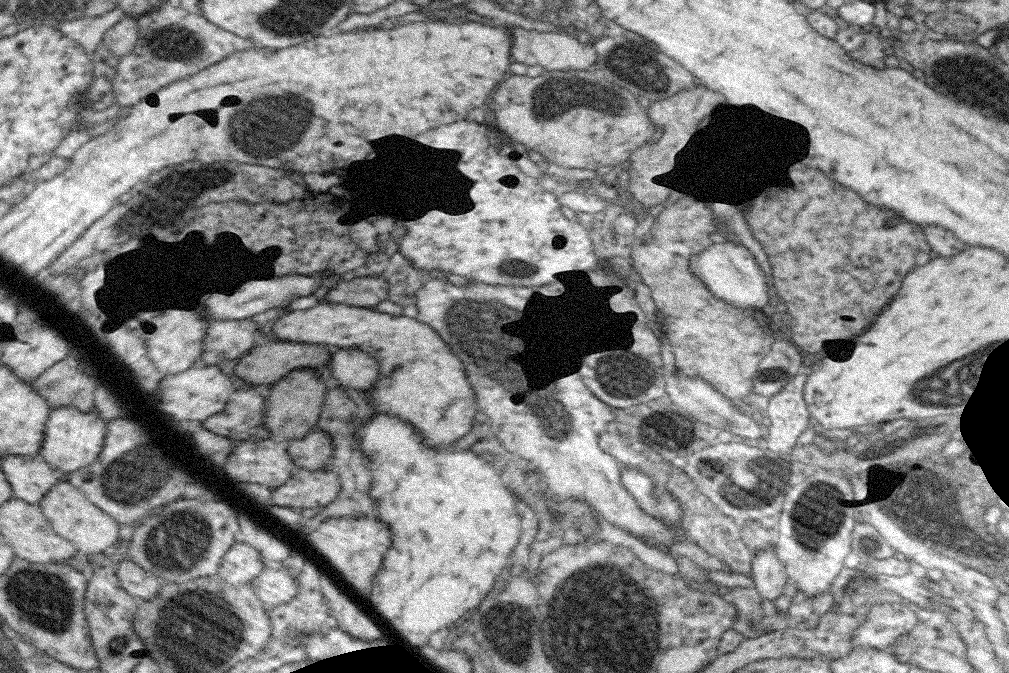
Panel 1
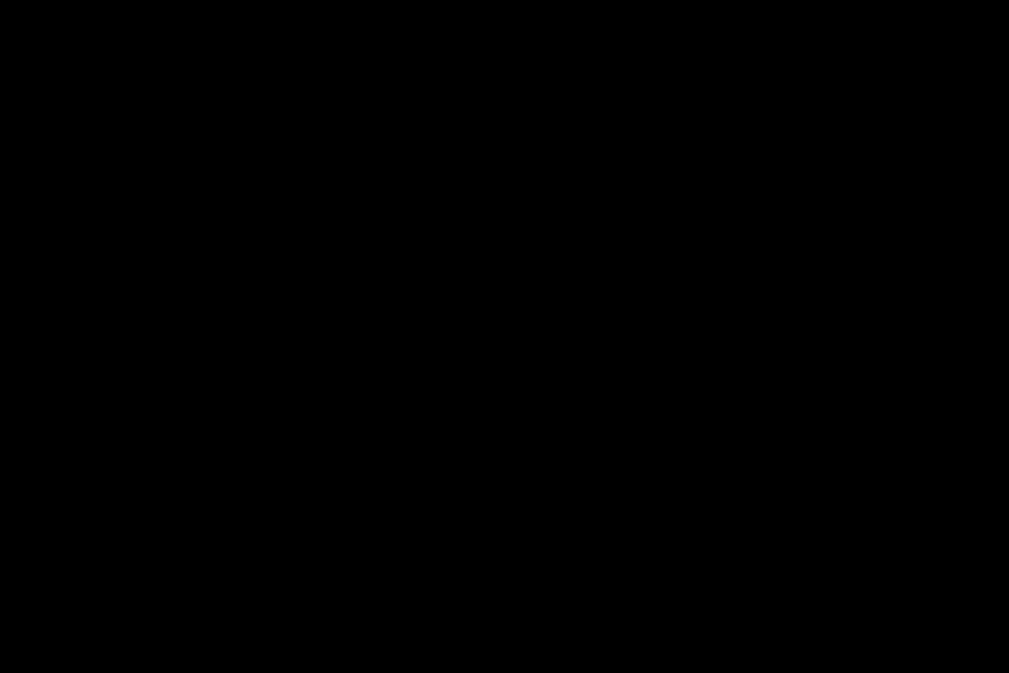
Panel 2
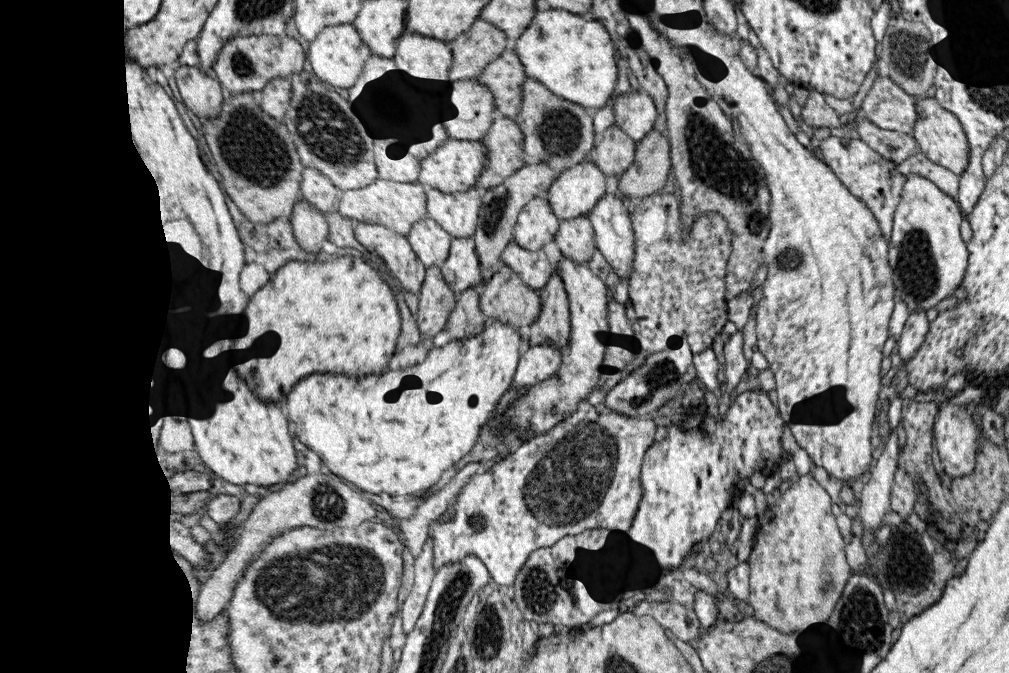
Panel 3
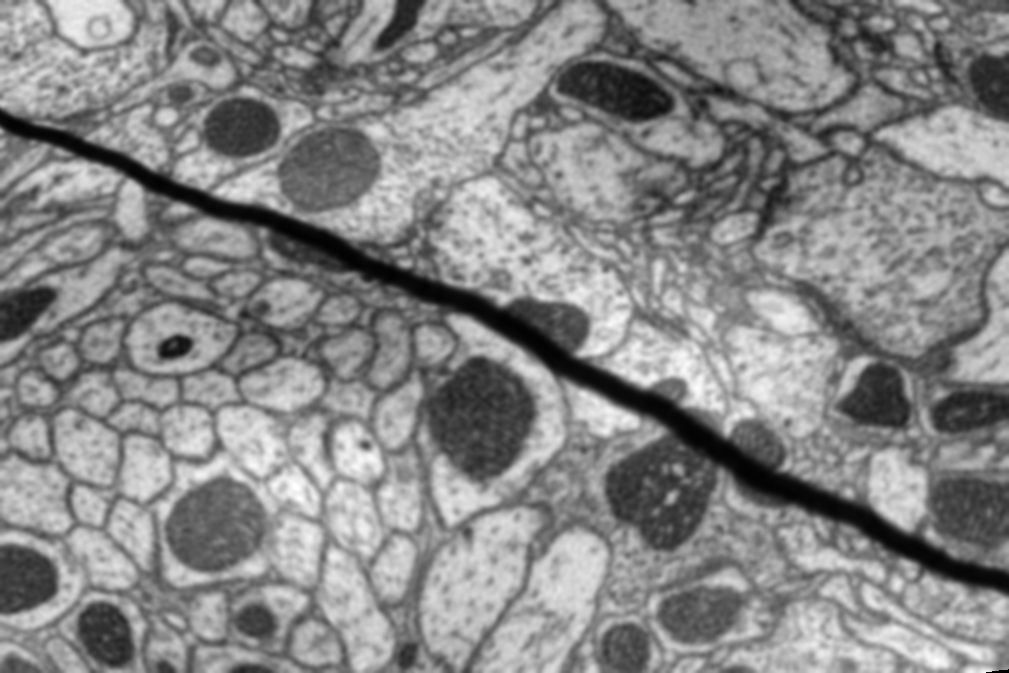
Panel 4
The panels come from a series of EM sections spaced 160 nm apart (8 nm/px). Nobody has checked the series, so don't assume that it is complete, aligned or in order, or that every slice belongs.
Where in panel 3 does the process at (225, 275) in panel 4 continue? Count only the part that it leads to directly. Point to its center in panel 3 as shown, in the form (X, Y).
(614, 153)

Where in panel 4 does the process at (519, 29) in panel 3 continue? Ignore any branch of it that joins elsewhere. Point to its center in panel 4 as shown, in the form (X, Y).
(95, 393)

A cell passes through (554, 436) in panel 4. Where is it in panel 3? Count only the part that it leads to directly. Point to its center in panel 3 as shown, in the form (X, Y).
(548, 403)

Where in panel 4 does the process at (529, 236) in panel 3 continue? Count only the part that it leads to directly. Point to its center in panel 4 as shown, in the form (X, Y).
(285, 384)

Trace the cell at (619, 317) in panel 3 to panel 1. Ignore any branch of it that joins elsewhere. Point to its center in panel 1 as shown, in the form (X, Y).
(366, 292)

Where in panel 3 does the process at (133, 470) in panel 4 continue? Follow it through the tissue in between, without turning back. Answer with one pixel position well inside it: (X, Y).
(423, 61)

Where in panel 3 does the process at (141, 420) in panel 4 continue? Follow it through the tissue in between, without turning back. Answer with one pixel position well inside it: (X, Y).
(476, 48)

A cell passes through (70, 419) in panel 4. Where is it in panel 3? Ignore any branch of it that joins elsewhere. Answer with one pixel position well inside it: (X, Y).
(445, 6)

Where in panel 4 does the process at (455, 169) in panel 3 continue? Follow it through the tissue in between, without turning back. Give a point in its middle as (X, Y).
(256, 440)

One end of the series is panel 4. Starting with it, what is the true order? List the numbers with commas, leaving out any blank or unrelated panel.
4, 1, 3

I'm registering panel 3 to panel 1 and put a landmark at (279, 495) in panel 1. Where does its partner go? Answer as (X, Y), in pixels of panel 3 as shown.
(442, 273)

